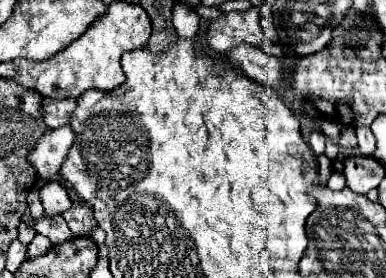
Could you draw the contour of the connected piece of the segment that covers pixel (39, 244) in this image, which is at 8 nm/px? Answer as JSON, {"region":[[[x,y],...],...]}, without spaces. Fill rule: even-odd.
{"region":[[[36,235],[36,237],[32,239],[32,243],[28,245],[26,257],[28,257],[28,259],[36,259],[36,257],[40,257],[40,255],[46,255],[50,247],[52,247],[52,243],[50,243],[48,237],[44,237],[44,235]]]}

